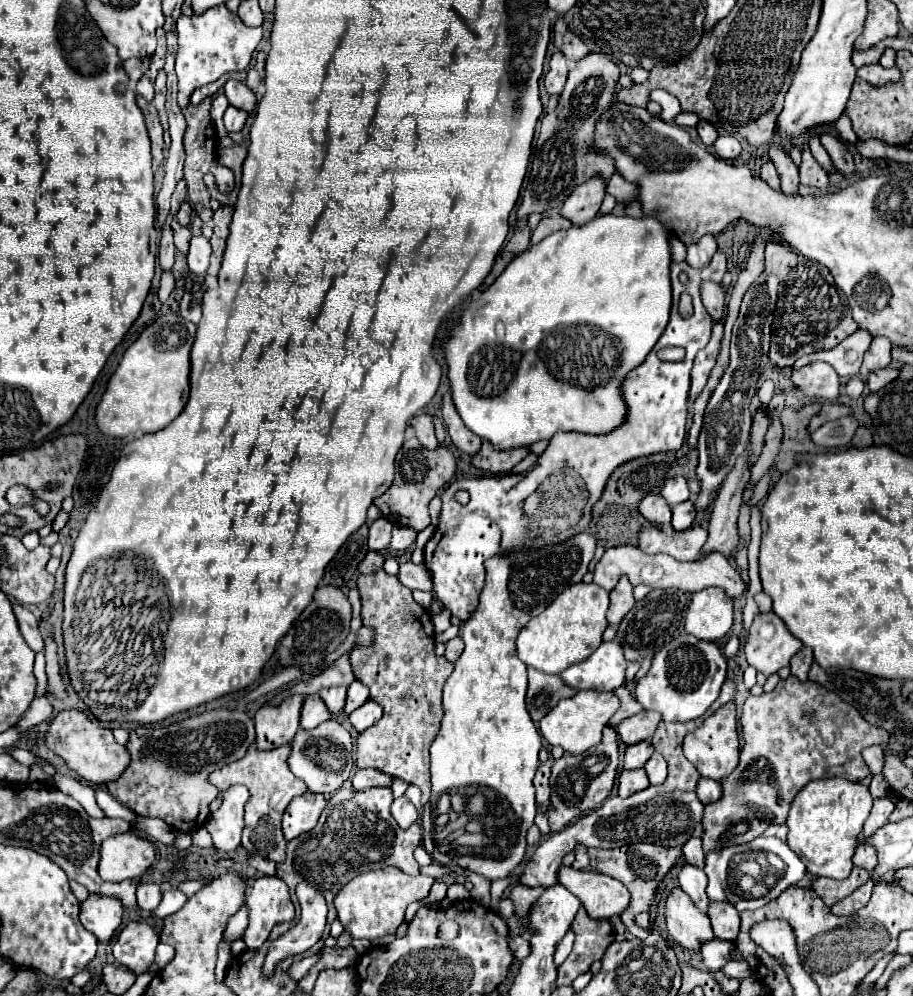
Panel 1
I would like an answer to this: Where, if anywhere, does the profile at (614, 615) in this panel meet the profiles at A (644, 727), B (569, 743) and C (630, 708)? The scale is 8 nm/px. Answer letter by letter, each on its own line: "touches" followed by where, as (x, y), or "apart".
A: apart
B: apart
C: apart

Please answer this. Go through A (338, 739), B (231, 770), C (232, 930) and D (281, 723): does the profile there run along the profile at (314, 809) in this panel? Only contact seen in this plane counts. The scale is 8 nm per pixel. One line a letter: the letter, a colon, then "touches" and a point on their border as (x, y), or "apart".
A: touches (315, 792)
B: touches (282, 815)
C: apart
D: apart

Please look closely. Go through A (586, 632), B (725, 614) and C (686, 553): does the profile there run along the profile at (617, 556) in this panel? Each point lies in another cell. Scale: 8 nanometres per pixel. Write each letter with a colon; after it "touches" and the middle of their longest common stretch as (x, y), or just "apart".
A: touches (601, 586)
B: touches (715, 586)
C: touches (665, 553)

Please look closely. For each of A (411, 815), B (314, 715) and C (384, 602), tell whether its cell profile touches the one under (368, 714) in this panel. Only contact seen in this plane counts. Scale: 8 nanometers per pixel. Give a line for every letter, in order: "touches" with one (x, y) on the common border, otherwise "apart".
A: apart
B: apart
C: touches (377, 720)

